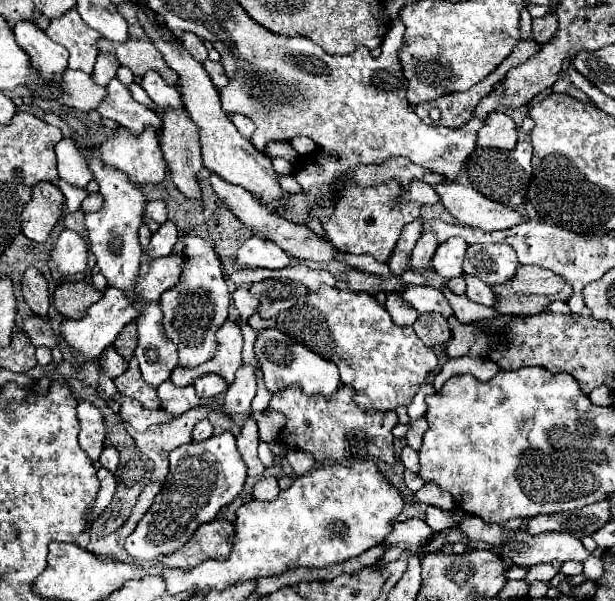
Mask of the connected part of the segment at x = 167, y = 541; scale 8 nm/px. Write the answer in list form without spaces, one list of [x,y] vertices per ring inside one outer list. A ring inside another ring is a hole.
[[[231,431],[213,435],[209,441],[181,445],[169,453],[169,461],[171,469],[161,493],[125,541],[127,553],[143,563],[159,561],[163,555],[181,549],[199,525],[213,521],[221,507],[241,495],[247,477],[247,467]]]

